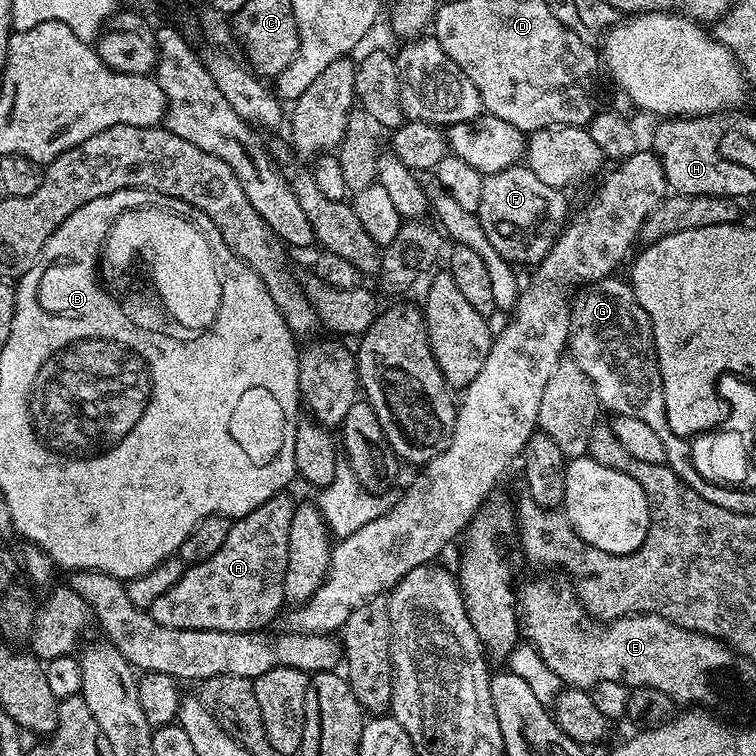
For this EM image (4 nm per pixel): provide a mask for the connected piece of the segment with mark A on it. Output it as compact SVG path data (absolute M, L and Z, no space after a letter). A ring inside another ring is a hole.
M281 494L262 502L250 514L232 520L230 534L226 542L206 562L185 567L182 578L162 594L162 598L152 603L150 609L154 622L162 626L174 626L182 630L218 630L219 632L255 632L265 629L276 615L281 615L280 607L285 607L284 579L288 573L288 543L290 542L290 522L296 513L294 500L288 494Z

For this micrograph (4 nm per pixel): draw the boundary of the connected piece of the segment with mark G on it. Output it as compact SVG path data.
M616 279L597 280L595 284L589 284L575 293L570 304L566 348L571 359L576 361L576 365L592 381L592 389L596 392L601 409L609 408L616 416L633 416L650 426L650 430L664 434L668 432L664 409L664 383L656 357L652 323L646 310L642 310L638 298L632 293L631 283L624 281L623 284Z

